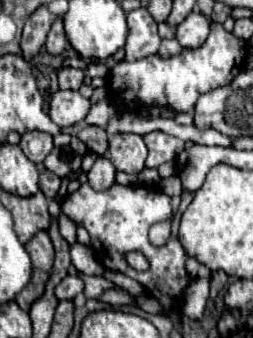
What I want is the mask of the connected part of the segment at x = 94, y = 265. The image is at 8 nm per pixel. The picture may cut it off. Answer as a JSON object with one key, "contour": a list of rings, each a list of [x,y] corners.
{"contour":[[[73,243],[71,245],[71,261],[83,275],[97,275],[97,277],[103,275],[103,265],[97,261],[97,257],[93,255],[93,251],[87,245]]]}

